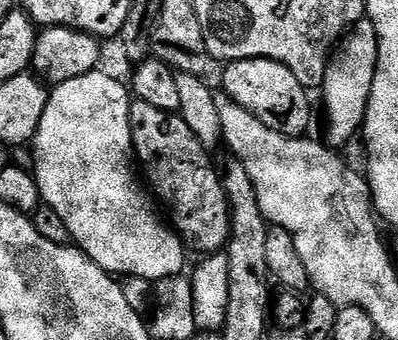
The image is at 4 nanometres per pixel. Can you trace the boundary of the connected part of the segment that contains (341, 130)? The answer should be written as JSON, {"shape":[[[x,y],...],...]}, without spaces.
{"shape":[[[366,17],[358,19],[336,44],[328,61],[322,88],[324,115],[328,118],[326,139],[333,148],[340,149],[343,143],[348,143],[355,135],[357,138],[361,134],[377,65],[378,37],[374,33],[374,25]]]}

